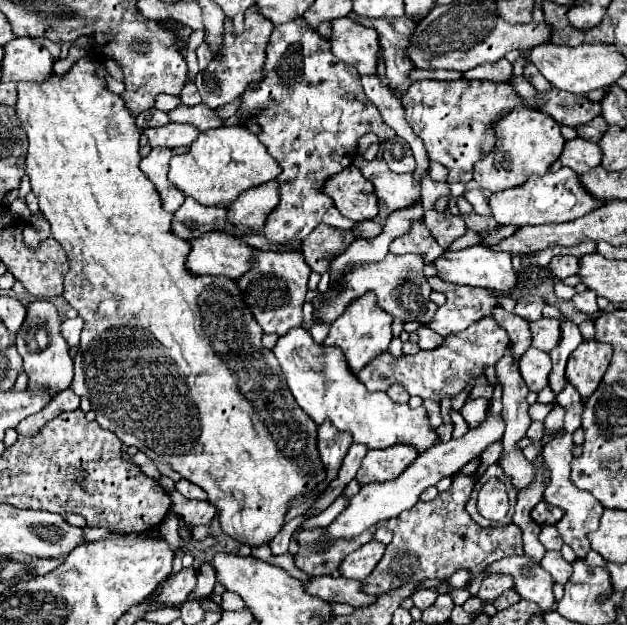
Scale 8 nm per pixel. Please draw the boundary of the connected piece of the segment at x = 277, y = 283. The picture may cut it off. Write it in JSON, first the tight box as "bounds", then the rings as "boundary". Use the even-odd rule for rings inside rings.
{"bounds":[238,251,312,335],"boundary":[[[256,251],[254,255],[258,257],[258,265],[238,279],[238,287],[244,291],[244,301],[264,333],[286,335],[292,327],[302,325],[302,305],[308,293],[308,277],[312,269],[306,265],[302,253]]]}

